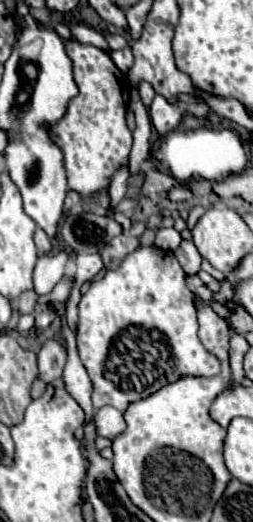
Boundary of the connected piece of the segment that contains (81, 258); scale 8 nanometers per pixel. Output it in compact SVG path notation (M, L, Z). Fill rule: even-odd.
M98 253L94 255L76 255L76 285L80 287L84 281L94 279L98 275L98 271L104 267L102 259Z

